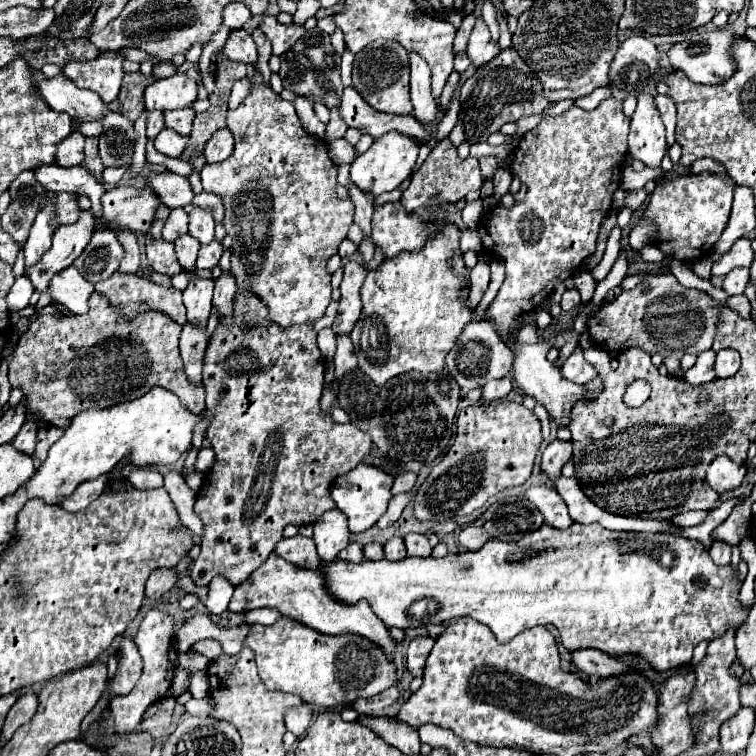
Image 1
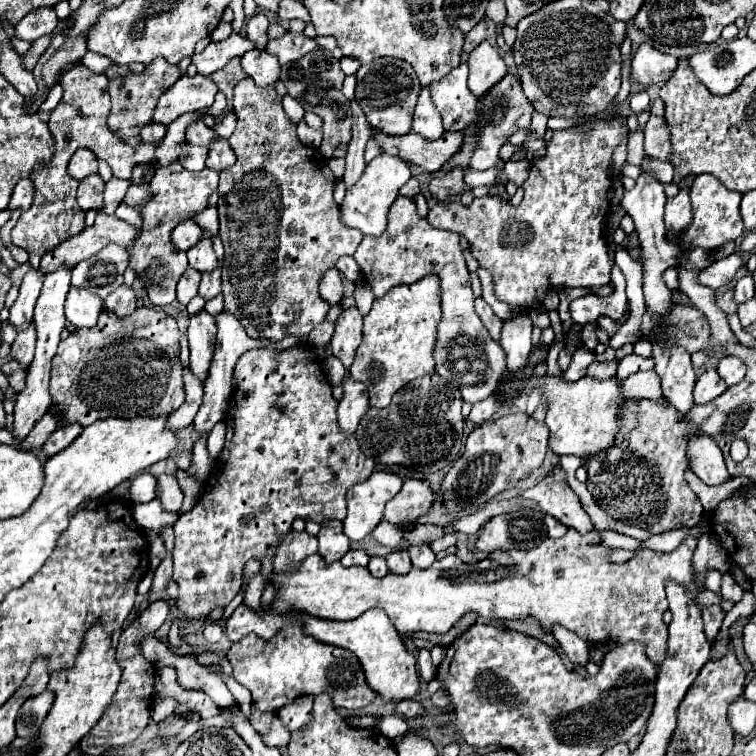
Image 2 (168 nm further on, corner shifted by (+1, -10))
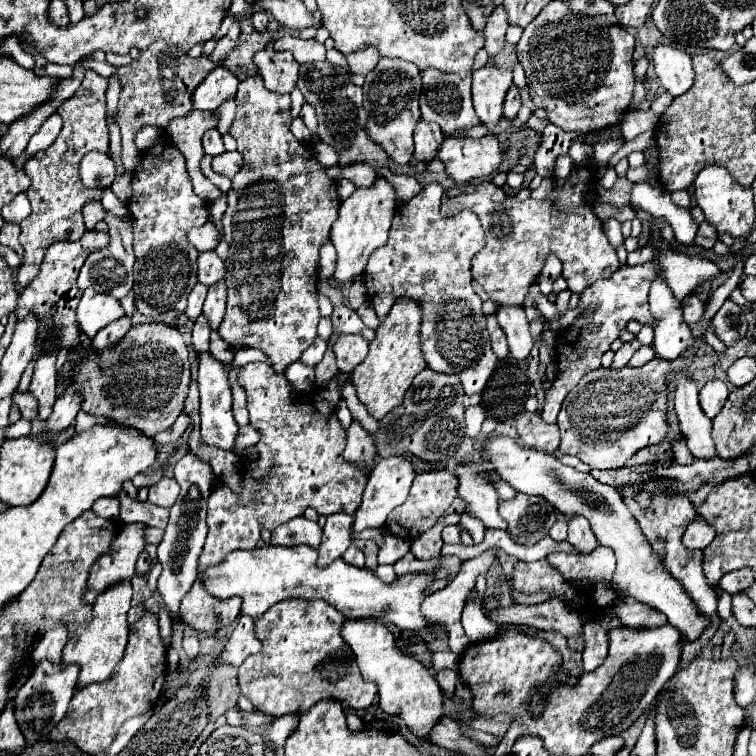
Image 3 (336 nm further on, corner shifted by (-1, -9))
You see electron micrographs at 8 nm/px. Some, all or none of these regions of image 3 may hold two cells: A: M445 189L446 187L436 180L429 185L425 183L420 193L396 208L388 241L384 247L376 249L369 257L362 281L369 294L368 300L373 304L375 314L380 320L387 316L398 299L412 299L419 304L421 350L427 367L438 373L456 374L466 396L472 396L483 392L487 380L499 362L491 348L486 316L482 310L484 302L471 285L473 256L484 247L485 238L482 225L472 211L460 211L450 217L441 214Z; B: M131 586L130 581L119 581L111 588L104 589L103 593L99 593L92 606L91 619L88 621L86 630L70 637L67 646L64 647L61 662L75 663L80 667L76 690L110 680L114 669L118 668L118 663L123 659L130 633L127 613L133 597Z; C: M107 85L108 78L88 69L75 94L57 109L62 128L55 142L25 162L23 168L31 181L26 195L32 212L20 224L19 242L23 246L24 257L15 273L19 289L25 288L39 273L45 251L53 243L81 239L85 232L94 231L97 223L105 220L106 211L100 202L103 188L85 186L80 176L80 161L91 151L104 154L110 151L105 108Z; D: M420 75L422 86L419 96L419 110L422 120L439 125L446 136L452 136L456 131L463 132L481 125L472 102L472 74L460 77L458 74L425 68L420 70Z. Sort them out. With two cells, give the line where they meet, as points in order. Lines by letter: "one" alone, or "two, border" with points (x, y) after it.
A: one
B: one
C: two, border (99, 202), (91, 200), (81, 210), (83, 228), (86, 231)
D: one

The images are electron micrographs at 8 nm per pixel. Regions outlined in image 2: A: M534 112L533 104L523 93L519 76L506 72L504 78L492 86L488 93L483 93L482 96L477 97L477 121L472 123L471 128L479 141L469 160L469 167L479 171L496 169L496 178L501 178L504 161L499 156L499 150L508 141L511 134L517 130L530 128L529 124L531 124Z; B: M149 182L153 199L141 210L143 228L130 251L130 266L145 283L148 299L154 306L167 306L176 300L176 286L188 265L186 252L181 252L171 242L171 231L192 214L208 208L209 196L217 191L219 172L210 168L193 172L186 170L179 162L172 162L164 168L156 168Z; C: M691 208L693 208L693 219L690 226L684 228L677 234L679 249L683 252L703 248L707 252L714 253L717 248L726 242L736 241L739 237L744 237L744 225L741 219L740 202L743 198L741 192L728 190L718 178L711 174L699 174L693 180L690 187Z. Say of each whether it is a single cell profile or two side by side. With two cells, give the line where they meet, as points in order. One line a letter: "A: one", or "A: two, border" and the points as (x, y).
A: one
B: one
C: one

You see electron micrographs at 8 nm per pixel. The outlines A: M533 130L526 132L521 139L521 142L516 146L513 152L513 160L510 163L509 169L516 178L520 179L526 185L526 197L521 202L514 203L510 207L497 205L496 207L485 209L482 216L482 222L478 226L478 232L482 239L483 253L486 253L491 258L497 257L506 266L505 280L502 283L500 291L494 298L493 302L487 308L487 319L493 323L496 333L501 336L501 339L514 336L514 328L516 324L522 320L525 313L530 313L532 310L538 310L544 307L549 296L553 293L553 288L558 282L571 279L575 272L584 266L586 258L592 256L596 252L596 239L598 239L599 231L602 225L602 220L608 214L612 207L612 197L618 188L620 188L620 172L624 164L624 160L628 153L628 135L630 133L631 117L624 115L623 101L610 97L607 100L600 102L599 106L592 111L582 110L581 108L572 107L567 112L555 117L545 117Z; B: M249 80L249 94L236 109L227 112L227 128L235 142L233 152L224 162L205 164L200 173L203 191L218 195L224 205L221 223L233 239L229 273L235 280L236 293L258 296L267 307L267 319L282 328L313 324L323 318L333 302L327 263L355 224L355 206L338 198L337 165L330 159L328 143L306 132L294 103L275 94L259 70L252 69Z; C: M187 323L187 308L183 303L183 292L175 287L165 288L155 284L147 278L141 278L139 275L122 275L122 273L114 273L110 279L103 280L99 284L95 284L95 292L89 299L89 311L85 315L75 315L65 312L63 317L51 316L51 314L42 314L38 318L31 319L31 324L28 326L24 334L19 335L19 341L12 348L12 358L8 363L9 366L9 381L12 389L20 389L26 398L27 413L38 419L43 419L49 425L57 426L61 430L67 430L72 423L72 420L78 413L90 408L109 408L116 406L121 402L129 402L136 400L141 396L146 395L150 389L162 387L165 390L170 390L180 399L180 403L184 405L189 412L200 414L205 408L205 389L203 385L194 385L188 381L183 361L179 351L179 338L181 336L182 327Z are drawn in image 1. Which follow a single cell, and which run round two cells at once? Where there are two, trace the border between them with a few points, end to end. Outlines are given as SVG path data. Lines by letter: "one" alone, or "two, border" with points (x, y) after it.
A: one
B: one
C: two, border (95, 292), (101, 293), (127, 317), (132, 318), (142, 308), (158, 309), (181, 327)

